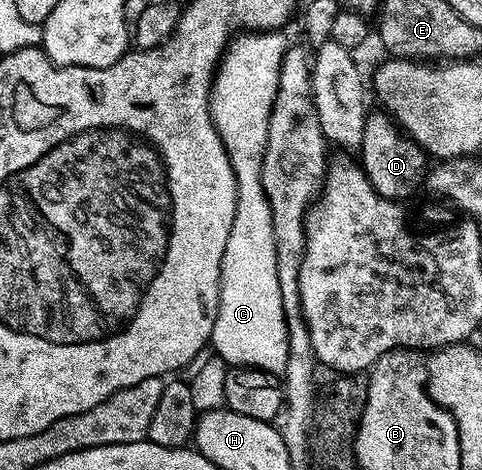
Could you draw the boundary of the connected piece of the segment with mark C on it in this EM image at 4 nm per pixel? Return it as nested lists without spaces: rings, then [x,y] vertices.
[[[249,30],[244,34],[234,35],[229,41],[228,51],[221,57],[221,62],[217,66],[213,87],[209,89],[209,113],[215,130],[223,142],[227,158],[231,162],[231,170],[235,174],[237,201],[235,222],[231,222],[231,234],[227,238],[227,250],[223,250],[221,263],[221,293],[211,341],[212,351],[216,354],[213,354],[196,377],[187,383],[190,400],[188,403],[192,411],[197,414],[210,412],[224,405],[223,382],[227,365],[258,368],[274,374],[284,373],[287,366],[289,343],[287,322],[283,314],[283,294],[279,294],[279,270],[275,266],[275,230],[271,226],[271,206],[267,202],[267,194],[263,192],[263,156],[267,150],[269,115],[279,86],[281,59],[283,54],[287,54],[291,43],[290,37],[285,37],[285,34],[281,30],[272,32]]]

